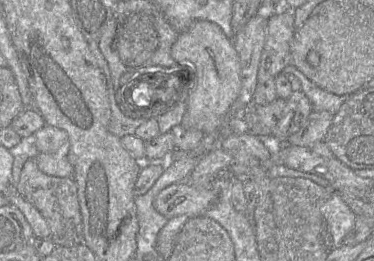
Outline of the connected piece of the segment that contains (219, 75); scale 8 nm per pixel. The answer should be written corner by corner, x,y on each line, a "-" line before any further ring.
199,20
180,33
171,48
172,58
180,63
186,81
186,73
191,74
194,88
187,99
187,110
180,125
186,129
196,129
204,134
218,131
224,124
232,104
239,96
242,81
239,56
229,39
215,23

